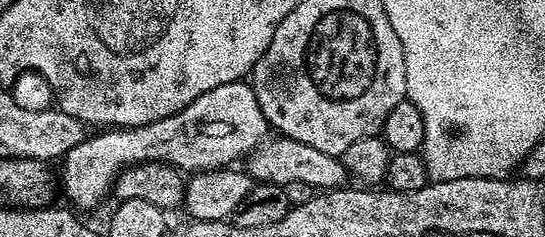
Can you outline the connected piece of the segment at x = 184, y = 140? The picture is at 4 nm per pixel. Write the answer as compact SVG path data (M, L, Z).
M248 82L228 83L219 85L207 93L203 93L191 105L184 107L179 113L175 113L166 119L160 119L154 123L148 123L142 127L126 127L124 129L105 129L101 135L90 134L75 149L66 153L61 166L61 179L65 185L65 193L72 206L78 212L89 211L97 207L105 198L110 198L111 188L118 175L126 167L139 163L168 163L182 173L196 173L198 171L215 171L228 168L236 159L244 160L261 140L266 138L267 124L263 113L259 109L259 101L255 101L255 93Z

